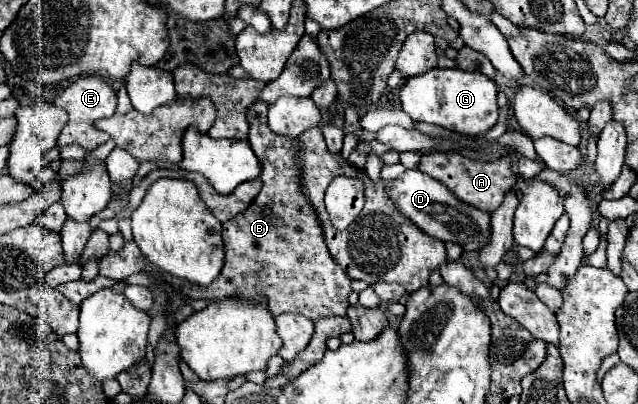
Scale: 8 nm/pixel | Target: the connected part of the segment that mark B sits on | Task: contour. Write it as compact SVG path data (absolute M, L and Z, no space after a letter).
M256 101L248 109L248 141L256 153L256 157L262 163L262 191L258 197L246 207L246 211L238 213L238 217L232 217L230 221L224 223L224 245L226 245L226 267L222 267L222 275L218 275L218 281L214 285L190 285L190 281L178 281L176 277L170 277L168 273L158 271L158 267L146 263L146 257L142 257L142 251L134 241L126 241L120 251L110 251L106 257L100 261L100 275L114 279L114 281L124 281L126 277L142 271L152 271L162 275L174 289L180 287L184 295L190 299L206 299L206 301L220 301L226 295L236 295L244 299L260 299L264 297L268 301L270 313L276 317L280 313L300 313L312 321L320 317L344 317L348 309L348 295L352 293L350 283L352 279L346 277L342 267L330 257L326 243L324 243L324 233L322 227L318 225L316 213L310 209L310 201L302 197L302 179L298 177L298 149L294 149L294 139L290 137L278 137L266 123L266 111L268 105L264 101Z

